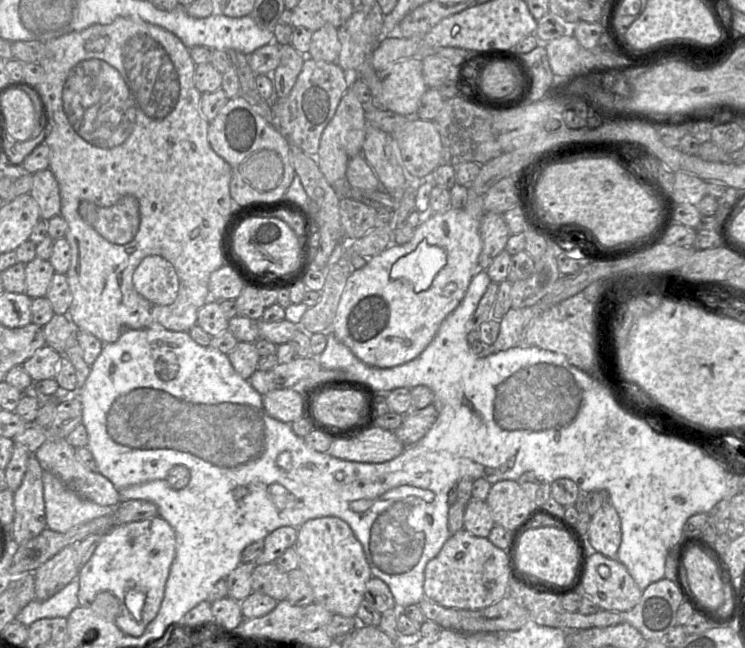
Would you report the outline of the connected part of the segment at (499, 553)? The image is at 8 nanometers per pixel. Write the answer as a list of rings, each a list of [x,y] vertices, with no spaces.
[[[465,529],[449,537],[439,554],[427,563],[424,574],[425,598],[443,607],[479,610],[508,595],[510,581],[503,549]]]

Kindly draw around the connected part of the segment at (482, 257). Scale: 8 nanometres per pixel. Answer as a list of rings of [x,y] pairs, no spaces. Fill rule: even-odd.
[[[484,213],[480,224],[482,250],[478,257],[479,267],[485,270],[488,268],[493,259],[505,249],[510,234],[503,214]]]

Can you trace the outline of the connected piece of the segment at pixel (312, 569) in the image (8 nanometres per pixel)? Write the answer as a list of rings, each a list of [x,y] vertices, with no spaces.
[[[336,516],[307,520],[298,528],[294,547],[298,554],[298,568],[308,579],[314,602],[332,614],[354,617],[372,574],[363,547],[348,523]]]

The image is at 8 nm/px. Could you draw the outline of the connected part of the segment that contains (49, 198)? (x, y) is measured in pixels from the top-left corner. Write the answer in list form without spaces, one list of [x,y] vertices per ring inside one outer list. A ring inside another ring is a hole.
[[[50,169],[35,172],[32,175],[30,194],[38,203],[42,220],[48,221],[60,215],[60,188],[55,175]]]

